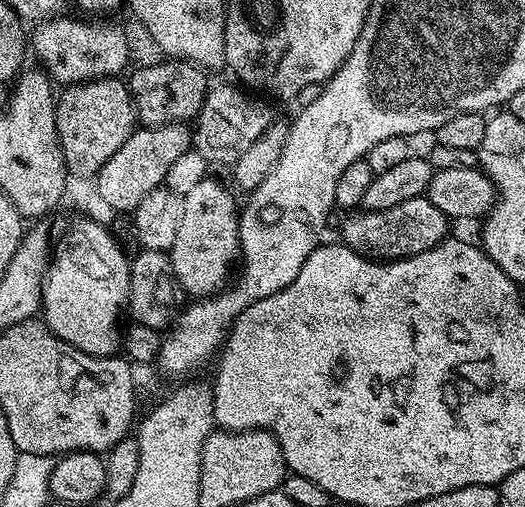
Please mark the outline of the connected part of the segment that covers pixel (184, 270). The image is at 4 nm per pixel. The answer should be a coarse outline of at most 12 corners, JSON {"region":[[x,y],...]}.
{"region":[[212,178],[182,198],[169,251],[186,295],[223,291],[241,212]]}

